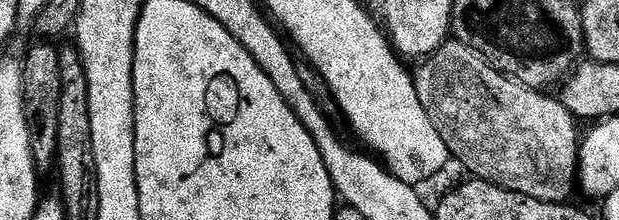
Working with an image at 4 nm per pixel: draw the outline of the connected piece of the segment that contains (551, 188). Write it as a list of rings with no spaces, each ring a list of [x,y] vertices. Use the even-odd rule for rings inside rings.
[[[453,38],[447,39],[446,43],[434,53],[432,58],[421,61],[415,68],[418,69],[413,69],[412,75],[416,86],[416,98],[420,98],[420,106],[424,106],[428,118],[432,118],[440,138],[444,138],[444,146],[448,146],[451,157],[455,161],[459,160],[470,171],[469,175],[471,177],[487,180],[489,184],[507,188],[516,194],[524,194],[528,198],[540,198],[540,202],[564,204],[571,199],[570,195],[576,192],[576,177],[580,167],[580,157],[578,155],[580,143],[580,131],[578,132],[578,128],[580,128],[580,124],[579,121],[575,120],[574,115],[562,105],[561,99],[554,97],[553,100],[550,94],[543,94],[541,91],[526,88],[523,84],[518,83],[517,80],[511,80],[510,77],[505,76],[502,72],[496,71],[477,50]]]

